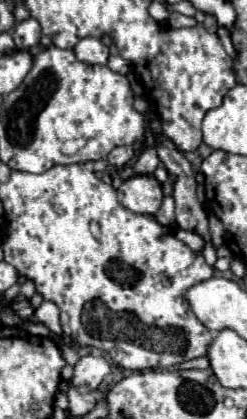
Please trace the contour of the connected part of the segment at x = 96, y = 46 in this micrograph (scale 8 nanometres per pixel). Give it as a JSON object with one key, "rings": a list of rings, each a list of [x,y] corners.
{"rings":[[[83,38],[73,48],[75,56],[87,64],[107,64],[109,48],[99,38]]]}

